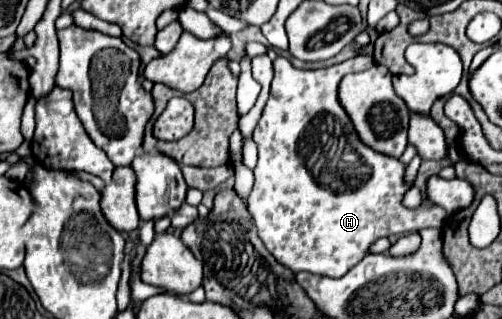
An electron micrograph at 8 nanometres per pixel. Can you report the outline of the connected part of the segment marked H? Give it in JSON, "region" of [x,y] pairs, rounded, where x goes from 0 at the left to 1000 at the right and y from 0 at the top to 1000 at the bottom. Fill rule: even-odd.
{"region":[[[707,172],[707,179],[699,179],[699,185],[691,185],[691,191],[675,197],[675,204],[643,210],[643,216],[588,216],[588,210],[584,210],[572,185],[564,185],[564,179],[552,179],[552,191],[544,197],[544,210],[548,210],[548,248],[544,248],[544,266],[540,266],[540,304],[536,304],[536,317],[532,317],[532,329],[528,329],[528,342],[524,342],[524,361],[520,361],[520,373],[516,373],[508,411],[504,411],[504,436],[508,436],[512,461],[516,461],[516,505],[512,505],[512,524],[504,530],[504,542],[508,542],[504,611],[496,611],[492,630],[496,630],[496,668],[504,674],[504,693],[508,693],[512,718],[516,718],[516,743],[520,743],[520,755],[528,762],[528,774],[536,781],[536,793],[544,793],[544,806],[548,806],[556,824],[572,831],[572,837],[584,843],[588,856],[592,856],[592,850],[616,850],[616,856],[631,856],[631,862],[647,862],[647,868],[683,868],[699,837],[711,831],[711,818],[719,818],[719,812],[735,793],[735,774],[739,774],[751,749],[775,743],[775,737],[791,737],[791,730],[839,724],[839,718],[847,718],[847,712],[882,712],[882,705],[886,705],[890,661],[886,661],[882,649],[875,649],[875,643],[839,636],[831,655],[811,655],[811,649],[803,643],[803,611],[823,586],[823,580],[815,580],[815,574],[807,567],[807,524],[811,524],[811,517],[799,511],[799,505],[787,498],[787,492],[751,480],[751,473],[743,473],[739,461],[731,461],[731,455],[715,436],[715,423],[711,423],[711,411],[707,411],[707,398],[703,398],[695,361],[687,354],[683,329],[675,323],[675,260],[679,260],[679,248],[683,248],[687,235],[695,235],[695,229],[727,223],[727,216],[743,210],[743,197],[747,197],[743,179],[727,179],[727,172]],[[679,580],[715,580],[715,586],[687,599]]]}

